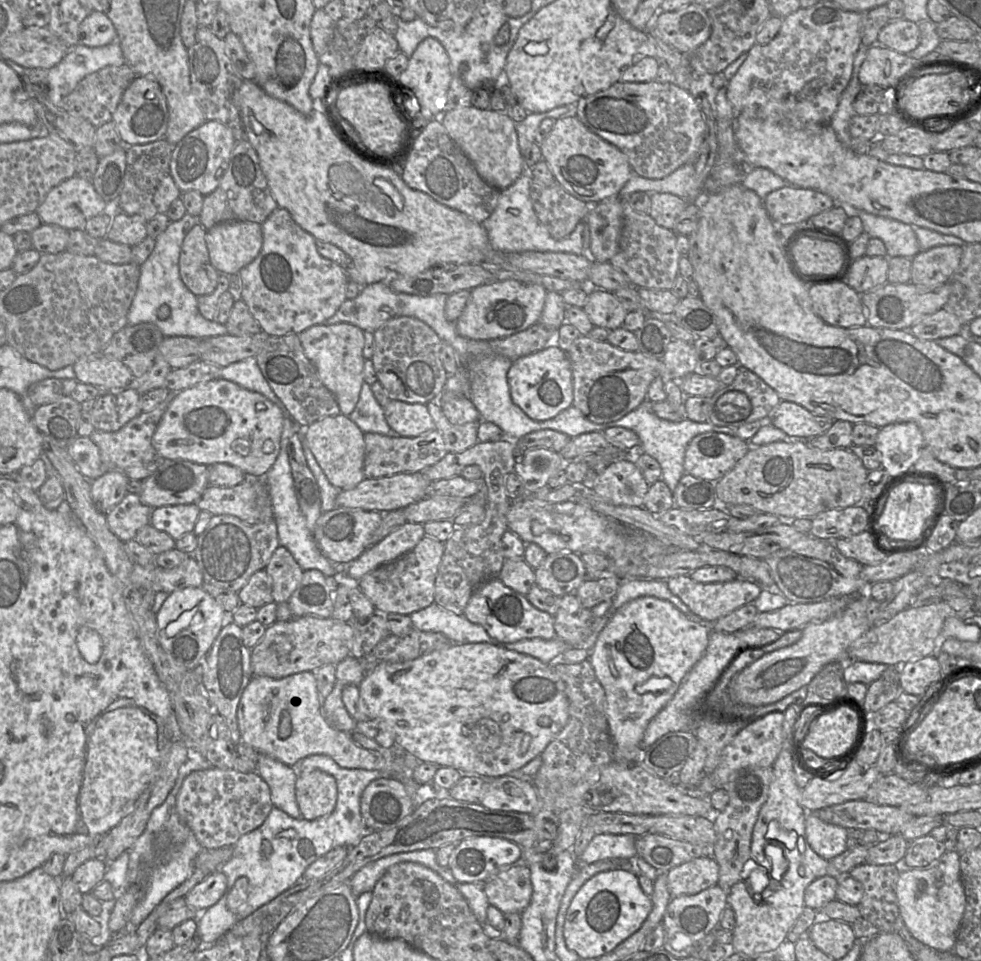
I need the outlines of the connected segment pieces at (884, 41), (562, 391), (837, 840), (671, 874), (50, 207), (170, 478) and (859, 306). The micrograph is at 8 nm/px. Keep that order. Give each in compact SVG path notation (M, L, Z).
M904 18L889 21L879 32L877 44L896 52L908 54L920 43L917 23Z
M550 343L532 354L513 360L507 373L512 401L533 420L548 420L573 403L573 380L567 352Z
M807 812L805 834L815 853L828 861L847 849L847 828L826 823L816 813Z
M711 856L694 858L667 872L671 897L694 895L718 884L719 865Z
M74 175L53 187L38 206L42 224L84 230L86 222L108 211L108 203L95 191L91 180Z
M188 460L165 461L142 483L142 503L158 508L197 502L209 486L208 467Z
M847 282L811 286L809 296L814 313L829 325L851 328L867 324L861 295Z

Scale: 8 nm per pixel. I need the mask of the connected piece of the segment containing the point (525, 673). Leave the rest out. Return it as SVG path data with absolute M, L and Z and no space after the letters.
M452 643L448 647L434 650L414 660L394 663L381 663L365 674L358 685L359 695L365 703L370 719L382 719L394 730L395 747L403 753L410 753L421 762L429 762L439 767L452 767L464 775L480 777L501 777L519 771L528 762L540 756L549 743L562 731L569 719L569 702L565 685L551 665L527 654L510 651L490 643Z

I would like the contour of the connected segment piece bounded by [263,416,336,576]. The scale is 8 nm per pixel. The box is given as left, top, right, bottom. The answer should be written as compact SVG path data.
M291 416L290 417L285 417L284 418L284 422L283 422L283 430L282 430L282 435L281 435L281 440L280 440L280 452L274 462L274 464L272 465L272 467L266 472L266 474L264 475L263 481L267 486L267 490L268 493L270 495L270 499L272 502L272 508L273 508L273 513L274 513L274 518L276 521L276 525L277 525L277 532L278 532L278 539L279 539L279 545L287 548L289 550L289 552L292 554L292 556L294 557L294 559L296 560L296 562L299 564L299 566L302 568L303 571L309 570L309 569L316 569L319 570L320 572L322 572L324 575L326 576L334 576L335 575L335 569L334 569L334 564L332 562L330 562L329 559L327 559L322 552L320 551L319 547L317 546L317 543L313 537L313 533L308 529L307 525L306 525L306 519L303 516L297 497L296 497L296 493L295 493L295 487L294 487L294 481L293 481L293 477L292 477L292 473L291 473L291 467L290 467L290 463L289 463L289 459L288 459L288 454L287 454L287 446L288 446L288 442L289 439L292 435L294 435L295 433L299 432L299 427L305 429L306 427L301 427L297 421L295 421Z

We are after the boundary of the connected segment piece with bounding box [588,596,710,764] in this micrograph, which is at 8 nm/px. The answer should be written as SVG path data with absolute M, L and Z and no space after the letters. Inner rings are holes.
M651 596L631 600L607 622L588 659L605 691L614 762L641 762L642 739L649 722L674 697L684 676L700 660L709 633L707 626L689 619L671 602Z

